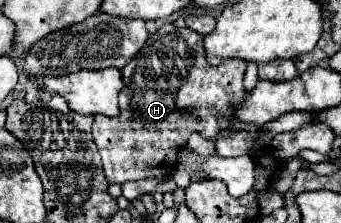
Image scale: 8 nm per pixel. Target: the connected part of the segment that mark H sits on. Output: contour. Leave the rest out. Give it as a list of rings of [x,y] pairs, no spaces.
[[[164,24],[158,32],[150,34],[150,38],[146,40],[144,48],[122,68],[122,76],[124,76],[124,88],[120,92],[120,116],[118,118],[108,118],[108,116],[96,116],[94,118],[94,128],[92,128],[92,134],[94,134],[94,140],[98,144],[98,150],[100,150],[100,156],[102,156],[102,164],[104,164],[104,174],[108,176],[108,182],[114,184],[124,184],[128,180],[142,180],[142,178],[148,178],[148,176],[168,176],[172,170],[174,170],[174,164],[176,164],[176,158],[174,158],[174,152],[184,146],[188,142],[188,134],[192,132],[200,132],[204,134],[206,138],[216,138],[216,134],[220,130],[228,130],[232,128],[230,126],[230,120],[232,120],[232,104],[234,102],[242,102],[244,98],[244,72],[246,72],[246,62],[244,60],[238,60],[238,58],[230,58],[230,60],[222,60],[218,66],[212,66],[206,58],[206,50],[204,50],[204,36],[200,32],[194,32],[192,28],[178,28],[174,24]]]

